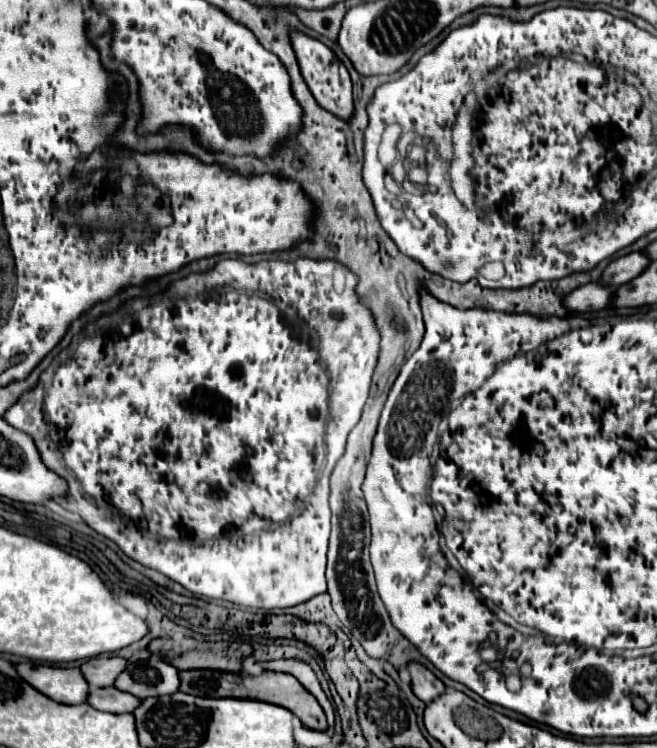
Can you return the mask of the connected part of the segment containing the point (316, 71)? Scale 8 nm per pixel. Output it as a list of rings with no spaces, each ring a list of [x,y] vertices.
[[[294,32],[292,36],[292,46],[296,50],[298,56],[298,64],[302,70],[302,76],[310,88],[310,92],[314,94],[314,98],[318,100],[318,104],[330,112],[334,112],[334,116],[342,116],[342,120],[348,120],[354,114],[354,102],[352,102],[352,80],[348,70],[344,68],[344,64],[336,58],[336,54],[324,46],[320,40],[314,40],[310,36],[304,36],[300,32]]]

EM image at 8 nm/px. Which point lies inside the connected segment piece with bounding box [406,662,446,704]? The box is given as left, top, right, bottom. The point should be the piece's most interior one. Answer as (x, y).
(425, 685)

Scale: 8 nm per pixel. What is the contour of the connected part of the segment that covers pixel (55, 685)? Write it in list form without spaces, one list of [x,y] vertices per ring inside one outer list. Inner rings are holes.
[[[32,662],[12,666],[32,688],[60,704],[82,704],[88,696],[88,682],[78,668],[56,668]]]

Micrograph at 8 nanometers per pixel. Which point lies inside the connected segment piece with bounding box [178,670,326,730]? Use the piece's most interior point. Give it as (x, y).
(278, 688)

